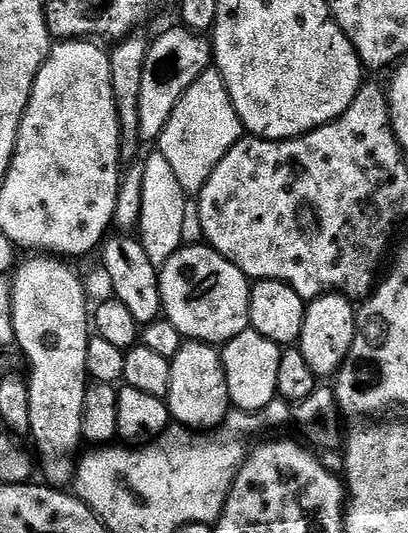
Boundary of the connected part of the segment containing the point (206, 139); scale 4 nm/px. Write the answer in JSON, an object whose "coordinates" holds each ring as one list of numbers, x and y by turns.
{"coordinates":[[211,67,204,75,200,75,200,79,196,79,196,83,192,83,192,87,188,87,176,111,172,111,172,119,168,119,168,127,164,127,156,145,162,155,168,159,168,164,176,173,183,191,187,195,197,195,201,193,204,183,208,183,212,171,220,163,222,156,240,140,243,133,242,120,236,115,224,79,218,74,217,69]]}

